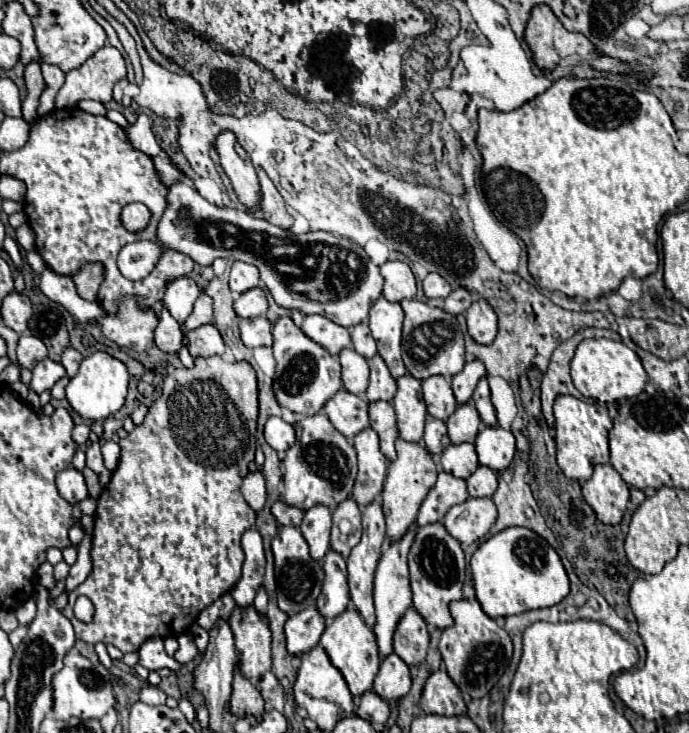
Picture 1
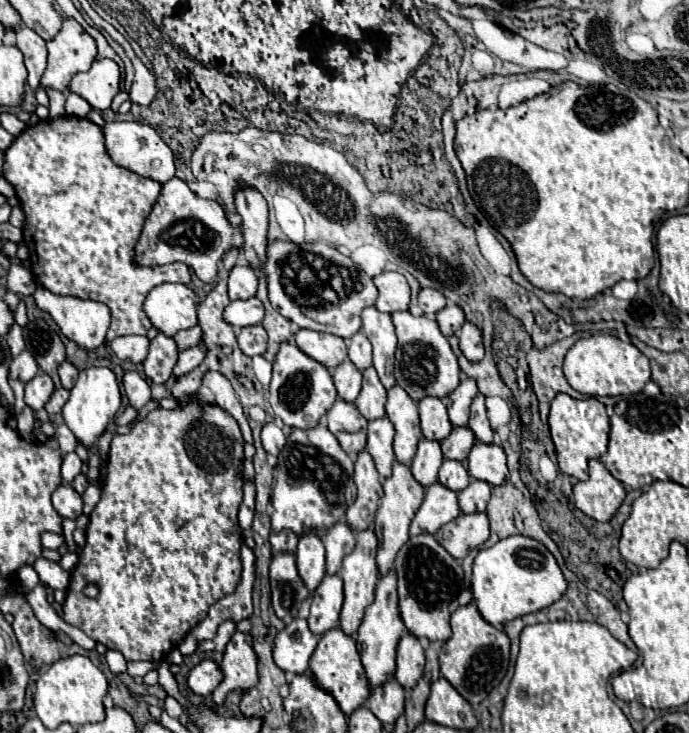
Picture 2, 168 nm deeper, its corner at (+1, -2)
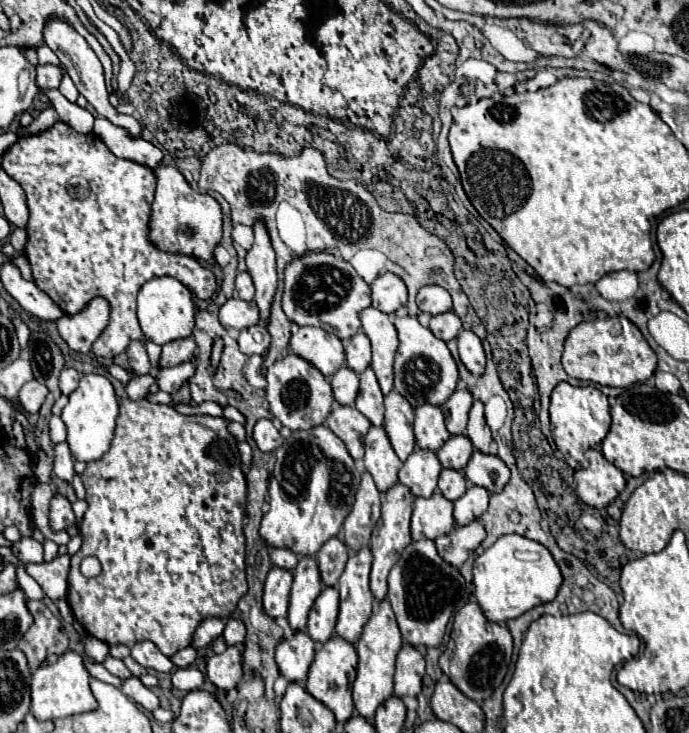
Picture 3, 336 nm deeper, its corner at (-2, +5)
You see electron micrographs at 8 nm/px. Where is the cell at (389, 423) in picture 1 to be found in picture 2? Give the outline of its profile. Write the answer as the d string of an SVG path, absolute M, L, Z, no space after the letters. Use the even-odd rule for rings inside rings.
M386 416L380 420L368 422L366 450L372 456L380 478L388 478L392 474L392 464L396 460L392 450L392 440L394 440L394 426Z

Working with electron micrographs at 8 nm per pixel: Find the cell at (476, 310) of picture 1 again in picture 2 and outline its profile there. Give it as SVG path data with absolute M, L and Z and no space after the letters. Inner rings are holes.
M466 322L466 324L462 326L460 334L458 334L458 340L460 340L460 350L462 350L462 354L464 354L470 362L482 360L482 356L484 356L482 332L480 332L474 324Z

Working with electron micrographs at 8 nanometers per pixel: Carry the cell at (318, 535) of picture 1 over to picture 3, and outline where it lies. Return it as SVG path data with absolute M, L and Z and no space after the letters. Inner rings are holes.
M301 557L297 567L293 569L293 587L291 587L291 599L289 599L289 625L293 629L305 631L305 621L309 615L309 609L315 601L315 597L321 593L323 581L321 573L317 569L315 557Z

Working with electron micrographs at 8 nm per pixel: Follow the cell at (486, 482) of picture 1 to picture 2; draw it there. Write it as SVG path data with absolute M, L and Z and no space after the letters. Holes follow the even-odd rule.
M472 480L468 484L468 488L464 488L458 494L458 506L460 506L462 514L484 512L488 500L490 500L490 486L482 480Z

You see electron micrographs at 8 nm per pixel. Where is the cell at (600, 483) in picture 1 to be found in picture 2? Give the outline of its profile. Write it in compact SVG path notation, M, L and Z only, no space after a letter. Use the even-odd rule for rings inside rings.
M588 460L588 470L590 478L586 482L574 484L572 502L586 516L598 522L608 522L620 508L626 490L600 460Z

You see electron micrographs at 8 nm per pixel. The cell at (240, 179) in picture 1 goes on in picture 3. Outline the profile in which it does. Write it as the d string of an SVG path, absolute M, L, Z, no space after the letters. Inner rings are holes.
M257 217L255 225L255 243L247 251L247 271L255 283L255 303L261 311L261 319L269 317L269 307L273 293L277 289L277 273L275 273L275 251L271 247L269 231L263 217Z

